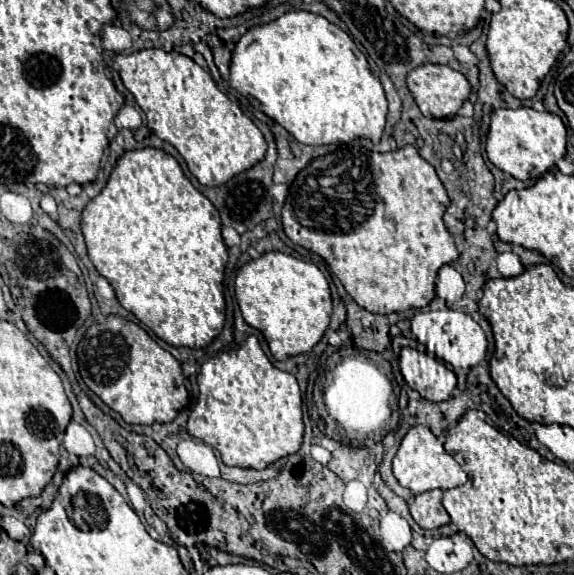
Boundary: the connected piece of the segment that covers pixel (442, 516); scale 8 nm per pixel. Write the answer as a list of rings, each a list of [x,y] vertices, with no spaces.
[[[428,490],[416,494],[410,502],[410,514],[420,528],[440,528],[450,522],[448,512],[442,506],[442,490]]]

